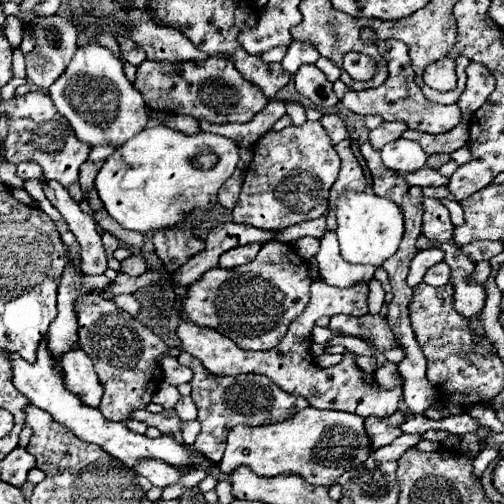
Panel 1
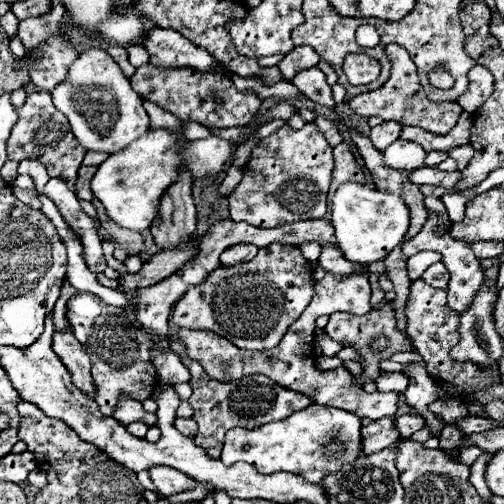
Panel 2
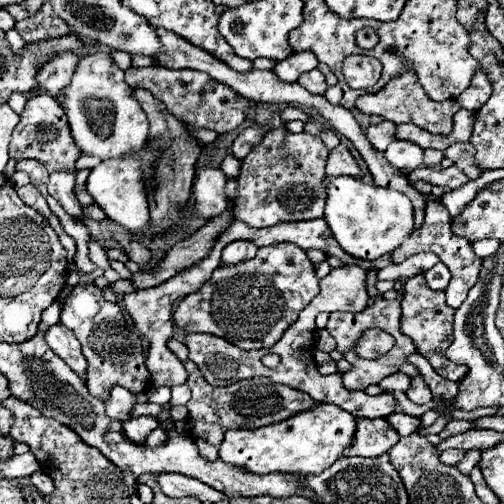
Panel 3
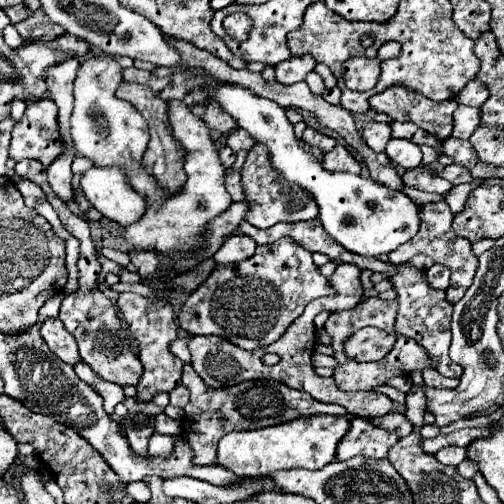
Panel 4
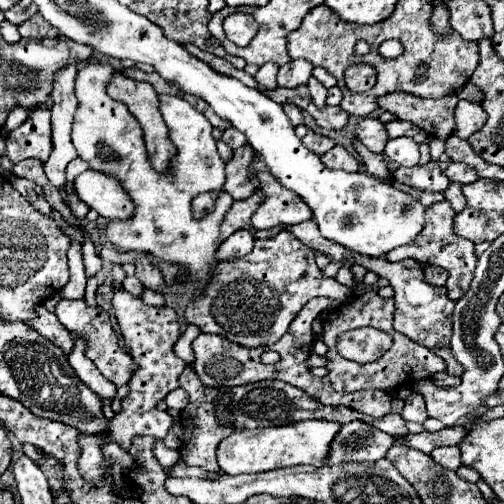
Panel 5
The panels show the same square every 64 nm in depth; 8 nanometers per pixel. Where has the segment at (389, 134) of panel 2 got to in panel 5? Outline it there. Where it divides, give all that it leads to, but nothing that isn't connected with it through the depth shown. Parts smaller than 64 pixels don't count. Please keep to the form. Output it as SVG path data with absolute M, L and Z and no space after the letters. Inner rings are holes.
M362 118L354 130L354 136L372 152L382 152L388 142L384 124L374 118Z

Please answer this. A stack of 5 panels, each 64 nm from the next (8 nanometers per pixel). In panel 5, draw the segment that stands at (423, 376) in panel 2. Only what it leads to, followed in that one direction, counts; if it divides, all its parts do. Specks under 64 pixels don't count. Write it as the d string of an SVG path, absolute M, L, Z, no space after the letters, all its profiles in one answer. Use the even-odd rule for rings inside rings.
M412 392L412 394L404 400L402 418L404 418L404 420L414 420L414 422L420 422L420 424L428 418L426 408L424 408L424 398L422 398L418 392Z

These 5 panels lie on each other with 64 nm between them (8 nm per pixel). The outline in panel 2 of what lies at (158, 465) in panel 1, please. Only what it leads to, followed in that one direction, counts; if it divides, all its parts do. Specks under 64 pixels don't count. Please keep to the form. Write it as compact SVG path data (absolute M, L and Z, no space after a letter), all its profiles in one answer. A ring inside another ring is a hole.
M150 468L148 470L154 486L166 496L174 496L174 494L180 494L180 492L186 492L186 490L194 490L198 482L194 482L192 478L184 476L182 472L174 470L174 468Z

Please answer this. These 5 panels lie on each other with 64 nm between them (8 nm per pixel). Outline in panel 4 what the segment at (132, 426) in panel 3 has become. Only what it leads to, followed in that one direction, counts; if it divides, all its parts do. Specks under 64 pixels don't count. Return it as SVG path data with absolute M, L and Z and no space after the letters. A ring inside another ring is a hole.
M152 426L146 428L128 428L128 444L132 448L132 452L136 452L138 456L148 456L148 440L152 436Z

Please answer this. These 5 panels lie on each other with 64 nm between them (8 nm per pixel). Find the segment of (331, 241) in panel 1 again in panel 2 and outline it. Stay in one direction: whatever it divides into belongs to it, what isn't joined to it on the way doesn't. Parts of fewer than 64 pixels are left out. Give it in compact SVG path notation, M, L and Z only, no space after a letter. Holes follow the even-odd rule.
M324 246L322 254L318 258L318 264L324 270L328 270L332 274L338 274L338 276L346 276L346 274L352 274L352 272L364 272L364 270L368 270L366 266L356 266L356 264L344 260L342 252L336 246Z

